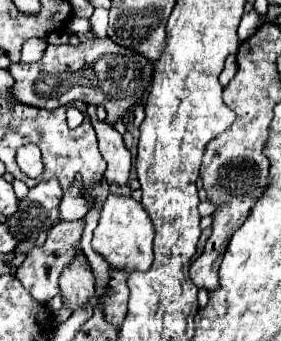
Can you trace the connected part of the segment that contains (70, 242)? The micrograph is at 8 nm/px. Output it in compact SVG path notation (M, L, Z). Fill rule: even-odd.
M84 218L82 220L74 220L74 222L58 222L52 226L52 230L48 232L48 240L44 246L34 246L32 252L26 256L26 260L20 264L16 276L18 280L24 284L24 288L28 288L28 292L42 304L48 304L54 296L60 293L58 285L59 276L64 270L72 264L72 260L78 254L78 246L80 246L80 236L84 230Z

